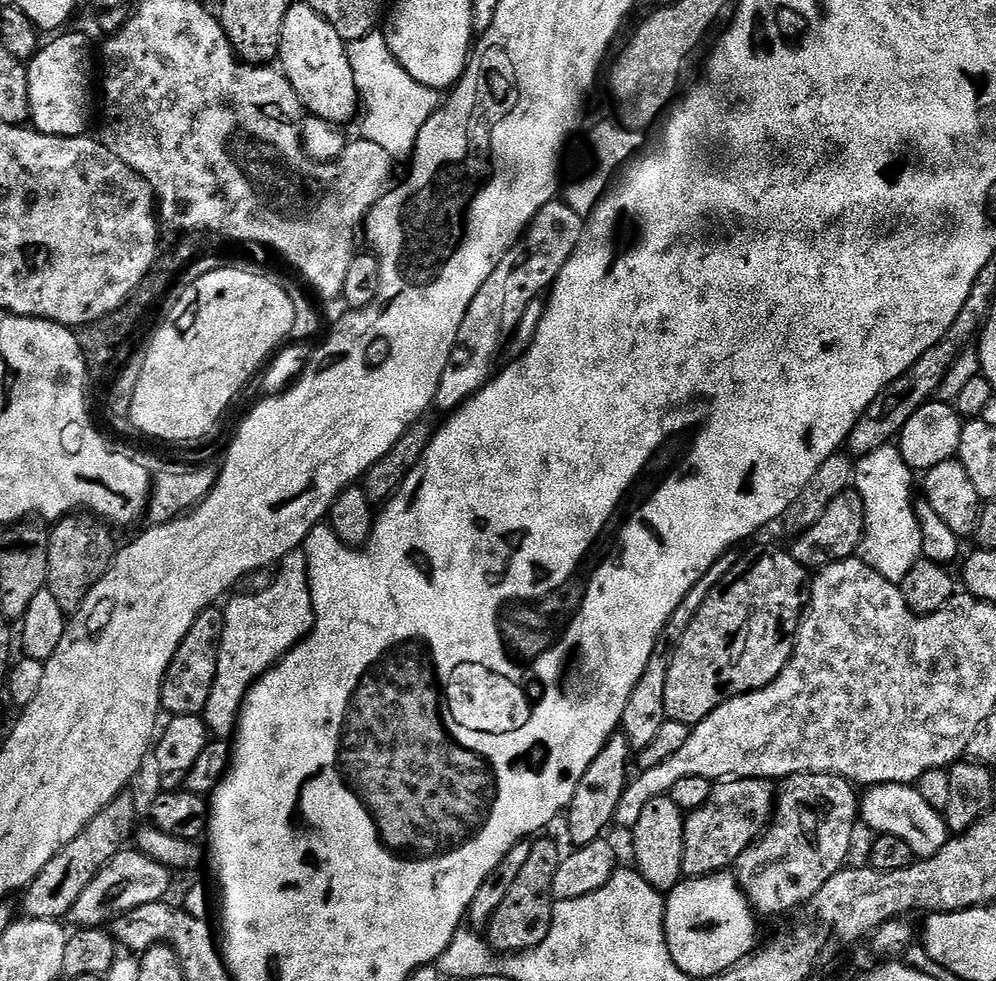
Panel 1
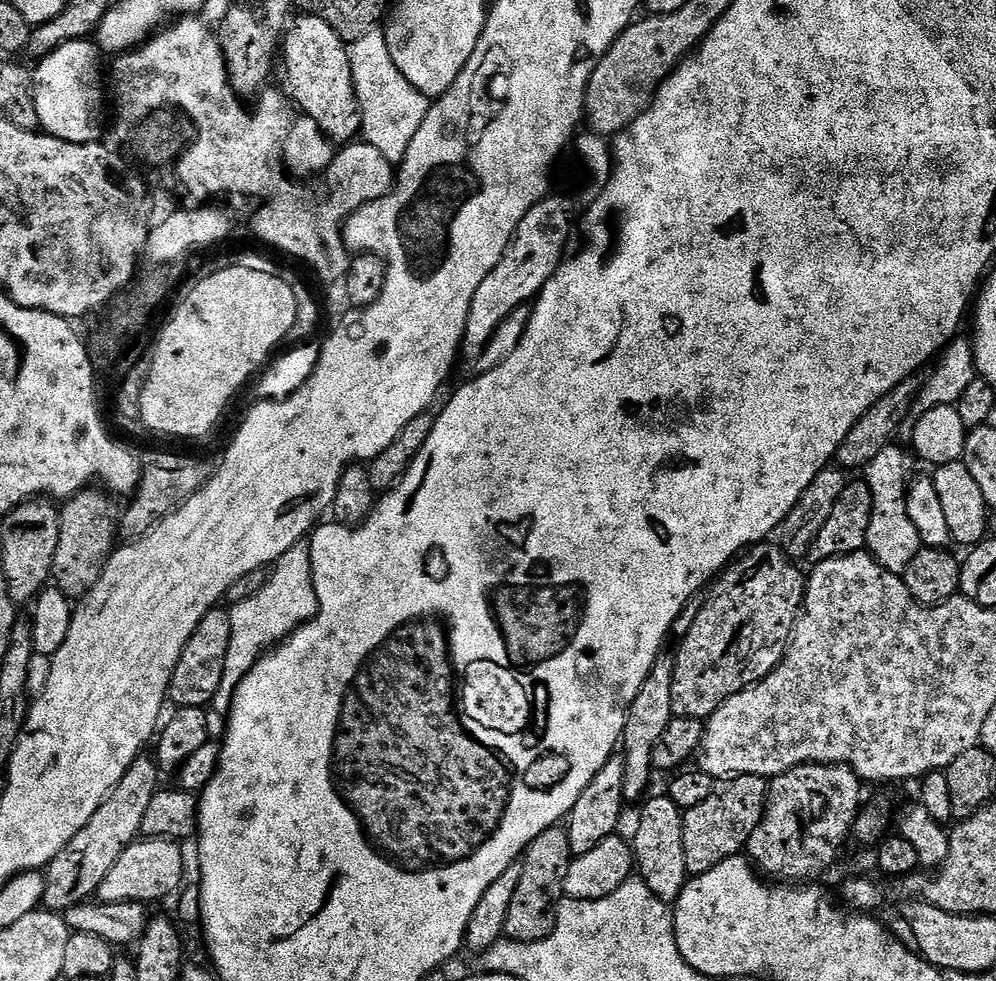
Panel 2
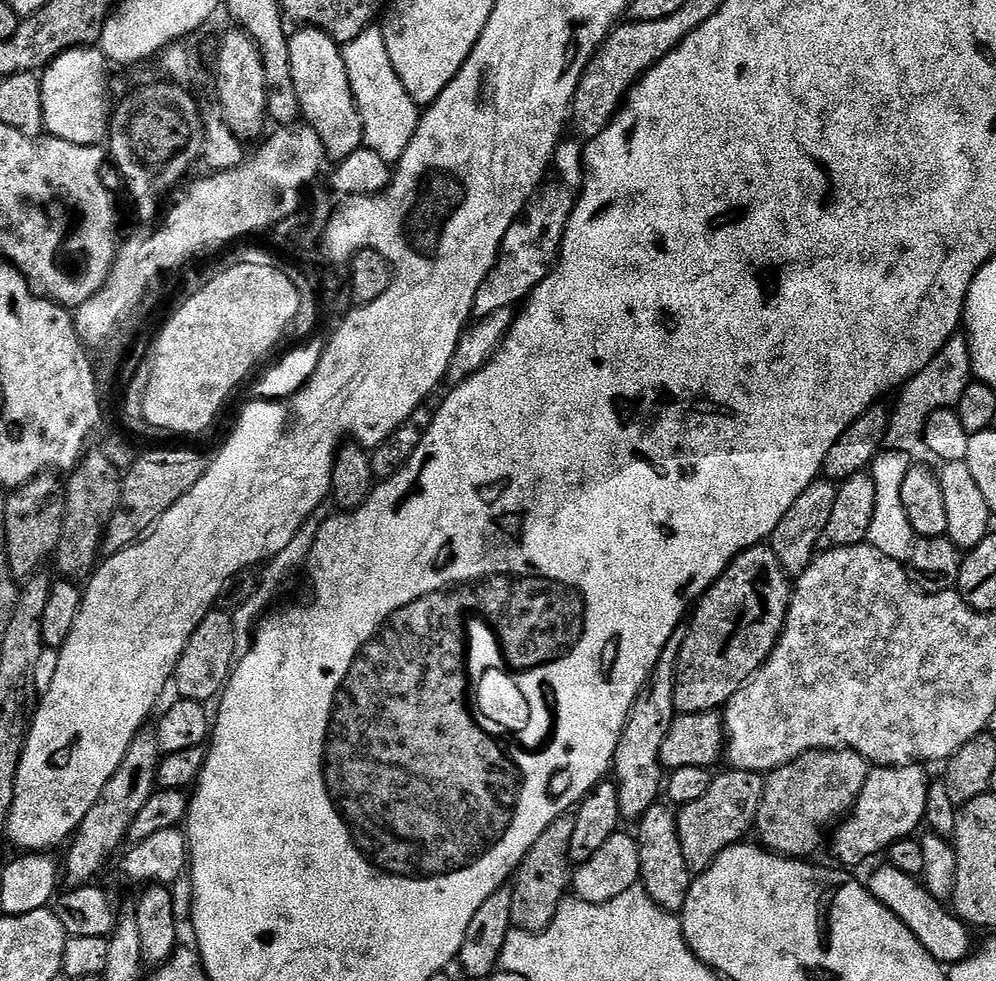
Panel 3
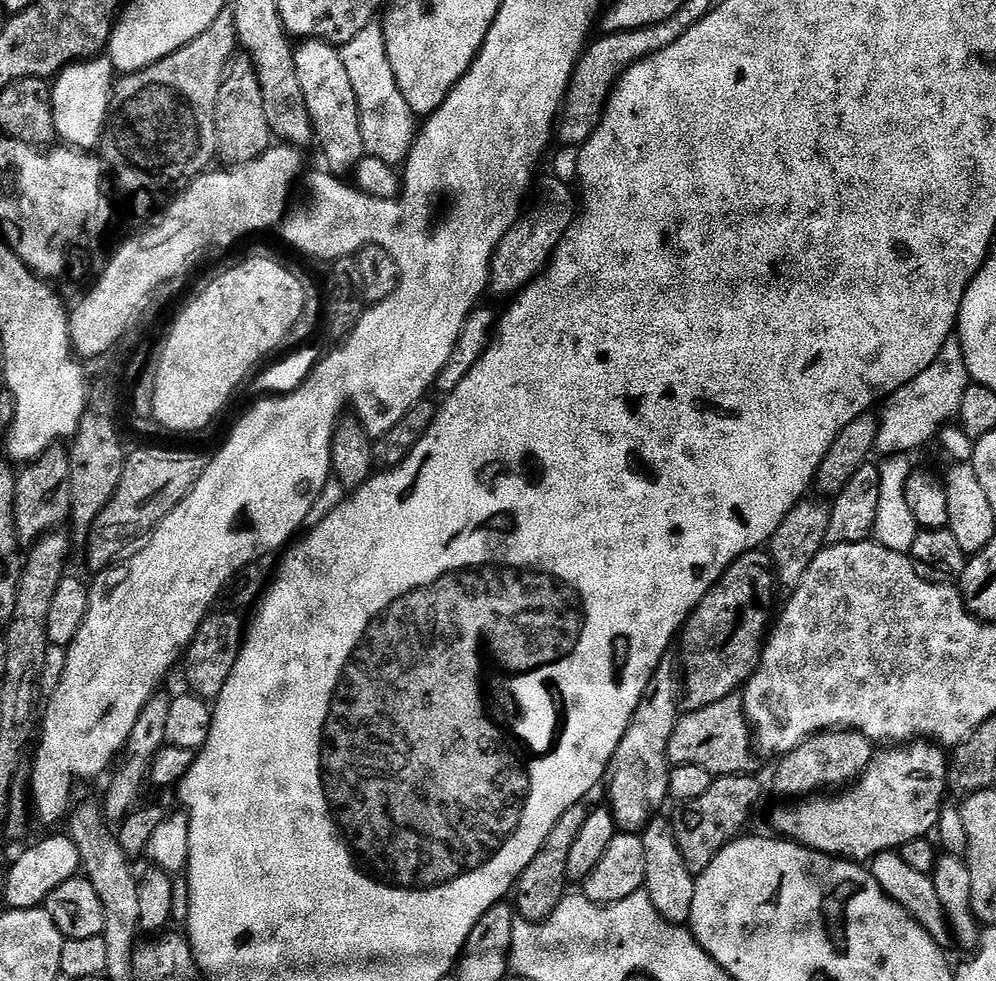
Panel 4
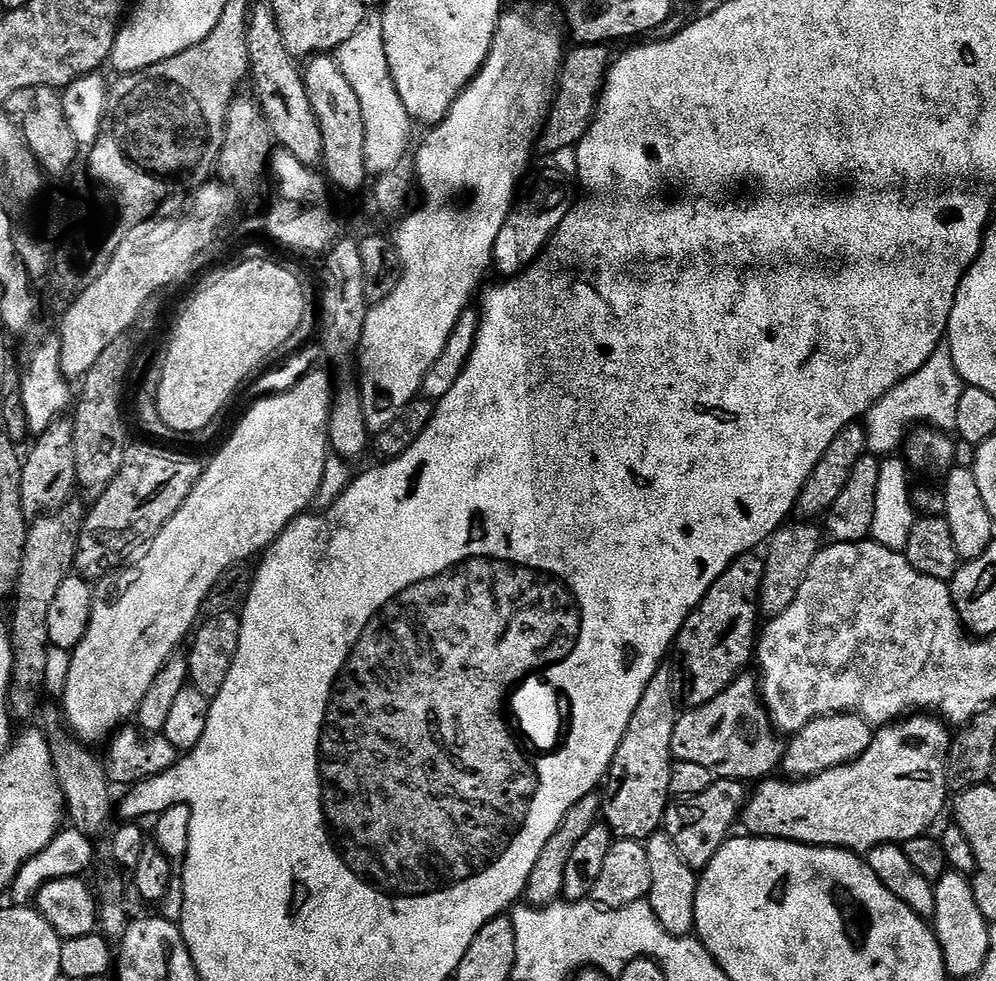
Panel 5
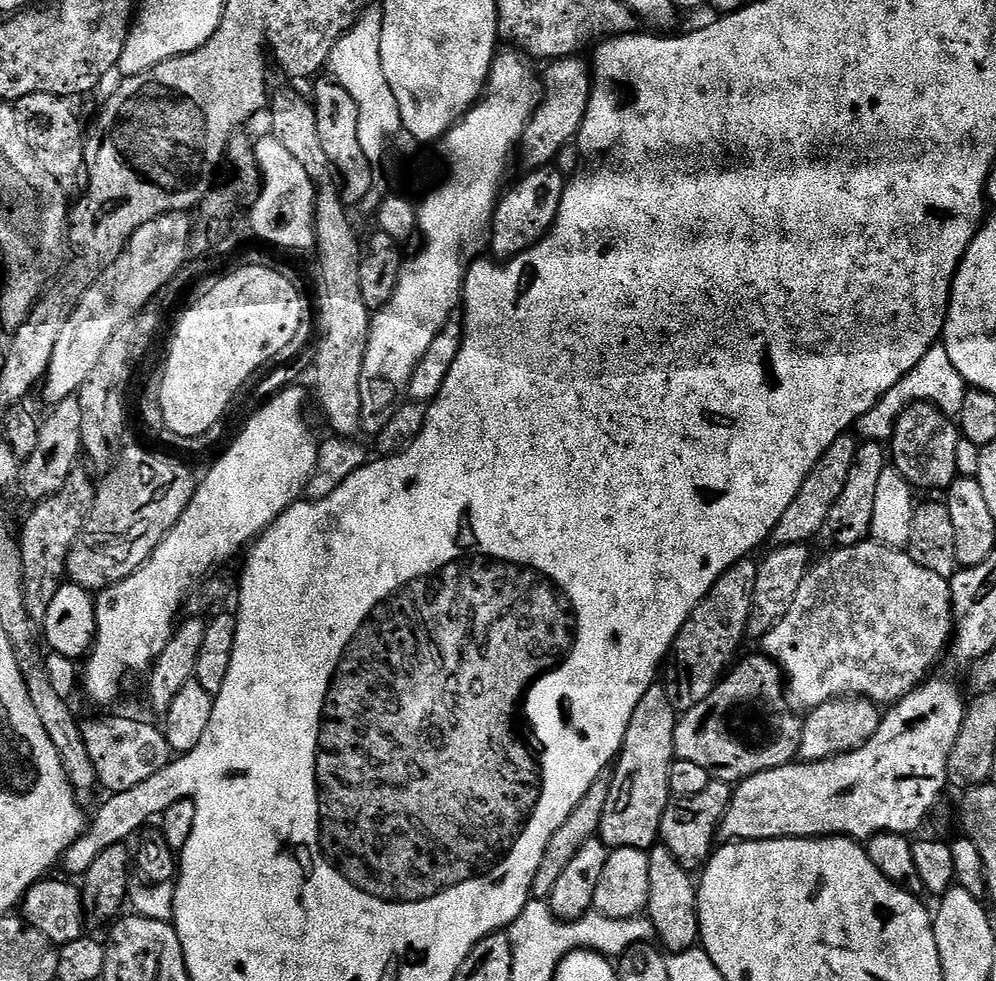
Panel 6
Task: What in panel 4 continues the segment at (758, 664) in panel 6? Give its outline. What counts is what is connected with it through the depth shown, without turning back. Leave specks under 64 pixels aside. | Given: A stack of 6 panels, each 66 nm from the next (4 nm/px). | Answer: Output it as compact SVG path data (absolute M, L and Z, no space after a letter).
M736 694L702 710L685 711L676 721L674 734L670 734L669 765L702 766L702 770L706 770L713 778L755 773L755 755L754 737L748 726L748 717L744 714L744 701Z

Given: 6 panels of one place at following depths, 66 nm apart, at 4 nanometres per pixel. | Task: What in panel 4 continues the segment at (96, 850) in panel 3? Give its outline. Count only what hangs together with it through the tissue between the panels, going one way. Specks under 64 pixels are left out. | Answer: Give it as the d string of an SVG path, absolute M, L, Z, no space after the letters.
M157 694L144 707L142 714L138 714L138 722L134 722L134 730L130 730L128 744L119 761L120 769L118 769L118 764L115 771L111 773L112 781L109 782L108 789L104 792L104 800L102 799L102 811L109 821L123 820L141 803L140 795L144 792L144 783L146 785L149 783L154 758L166 744L166 722L170 715L171 705L172 700L169 697Z

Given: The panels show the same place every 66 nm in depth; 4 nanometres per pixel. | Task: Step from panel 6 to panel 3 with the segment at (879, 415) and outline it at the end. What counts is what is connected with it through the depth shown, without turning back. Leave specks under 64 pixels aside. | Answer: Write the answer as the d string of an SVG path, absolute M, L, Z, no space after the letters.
M960 332L952 335L947 340L942 350L931 359L914 379L909 380L902 387L897 395L896 406L891 409L887 426L884 448L892 452L913 453L918 446L921 447L924 439L924 430L932 413L938 410L955 409L956 404L961 400L962 393L966 386L972 382L971 360L969 358L969 348L967 337Z

